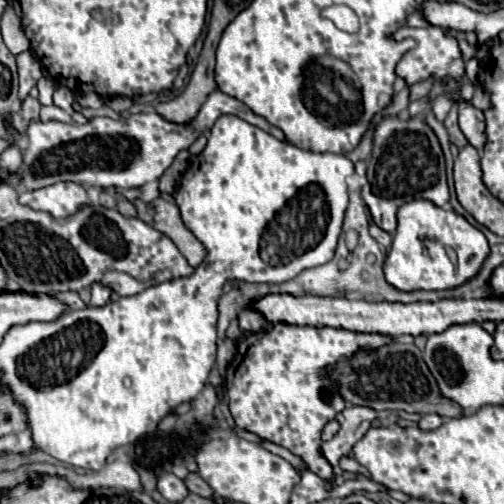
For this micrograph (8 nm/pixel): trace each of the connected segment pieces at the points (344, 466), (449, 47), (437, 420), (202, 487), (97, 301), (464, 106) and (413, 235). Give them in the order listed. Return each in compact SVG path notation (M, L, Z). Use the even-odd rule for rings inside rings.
M344 456L340 459L339 465L343 471L360 473L366 478L372 477L366 468L362 467L352 456Z
M404 26L394 34L396 40L404 40L410 36L416 40L416 46L412 50L408 50L396 66L396 74L402 76L408 84L414 84L418 80L426 80L428 76L434 76L434 80L438 80L438 82L446 82L450 78L458 80L464 76L464 60L458 50L458 42L456 42L454 34L450 34L438 26L428 26L428 28Z
M426 414L418 422L420 430L436 430L440 424L442 424L442 416L438 416L438 414Z
M190 472L190 474L184 478L184 484L186 484L186 488L188 488L190 492L194 492L194 494L200 494L200 496L204 496L204 498L212 496L212 490L208 488L208 484L206 484L196 472Z
M92 284L90 290L90 306L104 306L110 298L110 288L102 286L102 284Z
M460 98L458 100L458 122L460 122L460 130L464 132L468 142L480 152L484 148L484 142L486 142L486 136L484 136L484 112Z
M412 200L398 208L398 228L392 238L392 246L384 258L384 274L392 286L404 292L446 290L470 280L478 272L478 268L482 268L482 262L488 254L490 248L486 236L478 228L474 228L464 216L456 214L454 210L442 210L430 200Z

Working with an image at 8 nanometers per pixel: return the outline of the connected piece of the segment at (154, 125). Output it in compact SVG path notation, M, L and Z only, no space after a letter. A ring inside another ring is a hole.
M216 90L208 96L208 100L202 104L196 118L188 124L170 122L162 118L158 112L130 114L124 120L124 124L122 120L110 120L110 118L92 118L84 126L62 124L62 122L32 122L26 130L28 150L24 152L24 164L20 168L22 188L34 190L62 180L70 180L78 184L84 182L96 188L144 186L146 182L158 180L164 174L164 170L172 164L174 156L180 150L190 148L190 144L200 134L204 134L206 128L212 128L216 118L222 114L234 114L262 128L264 132L276 136L278 140L288 142L280 128L268 124L260 116L254 116L254 112L250 112L250 108L246 108L246 104L242 104L240 100Z

